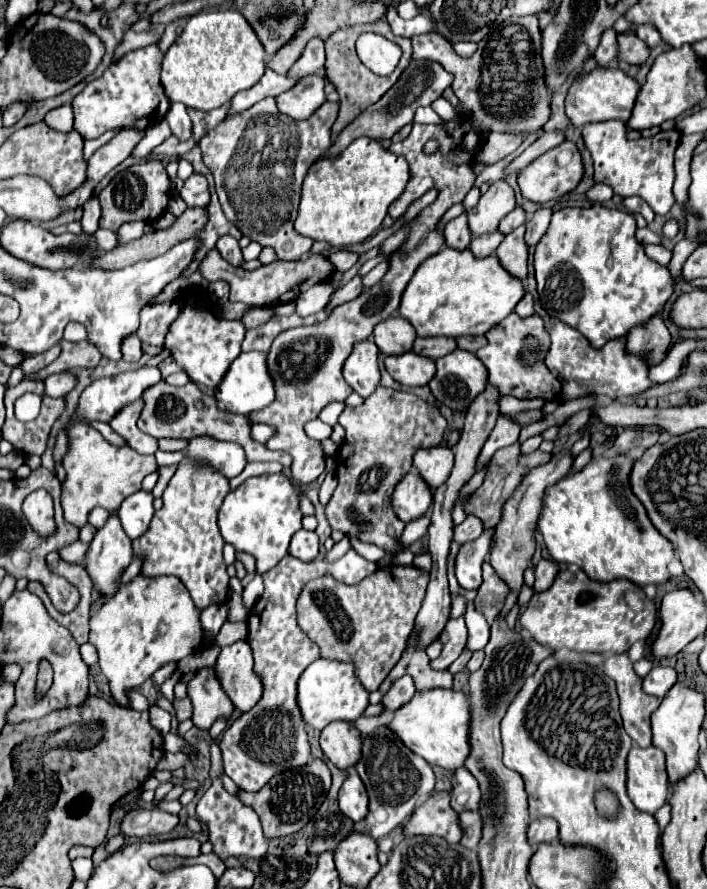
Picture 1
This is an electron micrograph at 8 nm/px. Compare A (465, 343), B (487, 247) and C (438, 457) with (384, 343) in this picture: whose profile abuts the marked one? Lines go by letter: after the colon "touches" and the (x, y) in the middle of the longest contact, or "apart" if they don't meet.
A: apart
B: apart
C: apart

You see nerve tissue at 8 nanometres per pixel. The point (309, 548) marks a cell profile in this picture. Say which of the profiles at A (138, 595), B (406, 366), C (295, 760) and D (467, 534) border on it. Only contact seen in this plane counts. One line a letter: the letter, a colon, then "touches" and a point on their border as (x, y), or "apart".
A: apart
B: apart
C: touches (306, 561)
D: apart

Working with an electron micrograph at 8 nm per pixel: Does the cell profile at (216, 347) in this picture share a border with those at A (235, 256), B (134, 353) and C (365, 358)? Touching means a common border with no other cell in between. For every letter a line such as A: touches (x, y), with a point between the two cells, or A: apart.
A: apart
B: apart
C: apart

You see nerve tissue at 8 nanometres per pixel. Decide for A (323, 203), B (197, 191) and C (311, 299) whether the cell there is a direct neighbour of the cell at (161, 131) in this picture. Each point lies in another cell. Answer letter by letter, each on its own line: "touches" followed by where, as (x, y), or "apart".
A: apart
B: apart
C: apart

